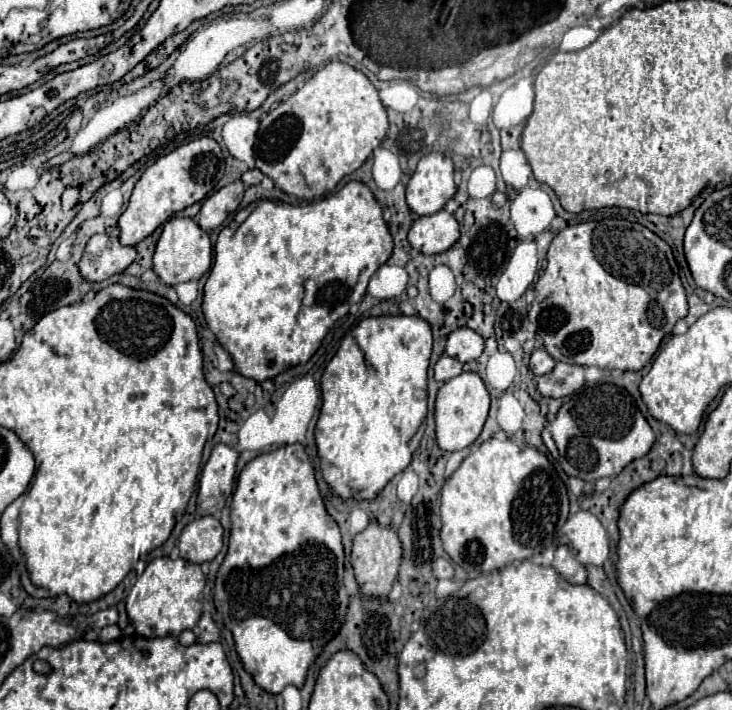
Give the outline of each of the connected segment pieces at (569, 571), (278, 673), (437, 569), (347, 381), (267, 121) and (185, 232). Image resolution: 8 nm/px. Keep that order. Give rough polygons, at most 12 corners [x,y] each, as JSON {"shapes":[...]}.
{"shapes":[[[566,545],[556,549],[552,567],[568,583],[586,583],[586,567]],[[302,443],[240,471],[214,603],[256,685],[302,687],[348,609]],[[448,559],[434,561],[434,577],[452,579],[454,565]],[[360,321],[322,375],[316,447],[340,497],[410,465],[432,329]],[[330,61],[260,121],[256,167],[316,199],[388,133],[378,89]],[[190,217],[164,223],[154,271],[166,285],[200,279],[210,235]]]}

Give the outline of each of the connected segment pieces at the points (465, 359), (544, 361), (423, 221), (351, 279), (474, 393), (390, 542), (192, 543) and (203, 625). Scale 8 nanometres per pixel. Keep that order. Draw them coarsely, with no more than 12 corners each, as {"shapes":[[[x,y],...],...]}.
{"shapes":[[[472,329],[448,335],[446,353],[460,363],[478,359],[484,339]],[[544,349],[532,353],[530,369],[536,377],[556,365]],[[446,209],[418,217],[410,245],[426,255],[460,239],[460,225]],[[362,181],[220,231],[202,311],[238,373],[306,363],[390,255]],[[478,373],[446,381],[436,397],[442,451],[470,447],[490,409]],[[374,521],[354,537],[352,567],[364,595],[386,597],[402,543]],[[216,517],[188,523],[178,539],[180,557],[212,561],[222,549]],[[210,613],[198,621],[200,643],[218,641],[220,631]]]}

